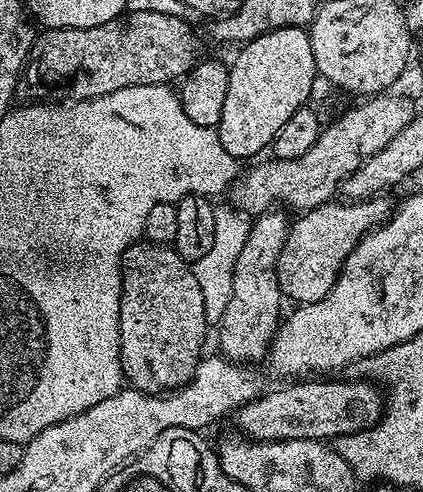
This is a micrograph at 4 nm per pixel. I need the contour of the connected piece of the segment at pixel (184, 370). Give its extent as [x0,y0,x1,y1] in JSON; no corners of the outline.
[119,239,205,395]

